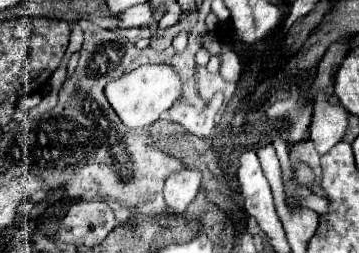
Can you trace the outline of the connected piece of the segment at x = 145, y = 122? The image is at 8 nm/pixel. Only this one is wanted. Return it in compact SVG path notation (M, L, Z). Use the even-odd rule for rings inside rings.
M167 63L141 65L141 67L133 69L131 73L125 73L123 77L107 83L105 95L107 95L107 101L111 103L111 107L115 109L115 113L119 115L119 119L127 127L147 129L155 121L159 121L159 117L163 113L167 113L173 107L173 103L183 95L183 81L181 81L179 73L173 69L173 65L167 65Z

